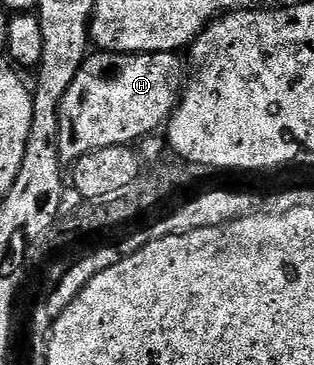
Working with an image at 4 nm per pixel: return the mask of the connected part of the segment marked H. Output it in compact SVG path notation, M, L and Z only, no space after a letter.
M96 50L88 54L81 69L77 69L77 77L73 77L73 85L69 85L69 93L65 93L59 110L61 121L59 152L64 164L74 165L81 157L85 157L85 153L93 153L109 145L125 147L134 144L136 142L134 139L143 141L154 136L158 132L155 130L159 126L162 128L179 106L185 86L185 63L179 58L174 51L122 55L116 51Z

